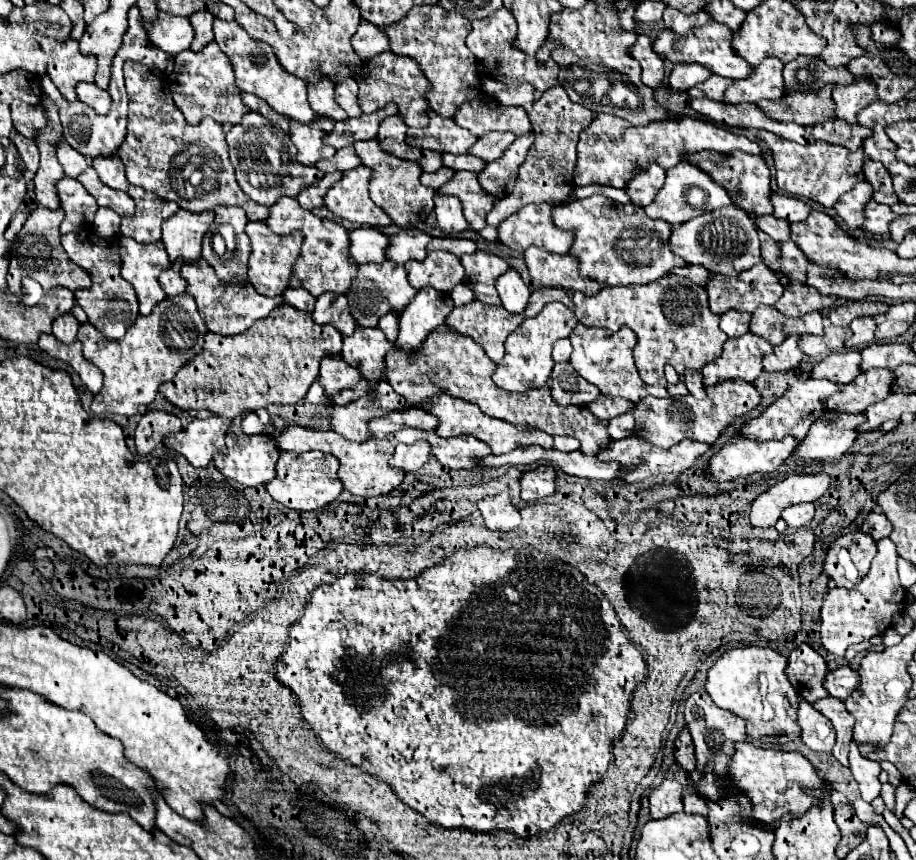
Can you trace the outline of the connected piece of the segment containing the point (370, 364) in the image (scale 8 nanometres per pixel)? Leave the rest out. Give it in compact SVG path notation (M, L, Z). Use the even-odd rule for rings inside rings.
M357 326L351 336L343 336L341 358L357 368L367 380L373 380L369 392L375 388L377 380L383 378L385 370L385 354L391 350L391 342L387 342L379 328L363 328Z

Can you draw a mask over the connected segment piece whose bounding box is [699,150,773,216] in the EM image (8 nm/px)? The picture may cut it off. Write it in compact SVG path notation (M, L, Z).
M731 152L729 160L723 166L701 162L701 170L705 170L717 184L721 184L731 200L735 202L735 186L743 196L743 202L755 214L773 214L771 208L771 174L763 158L751 156L745 152Z

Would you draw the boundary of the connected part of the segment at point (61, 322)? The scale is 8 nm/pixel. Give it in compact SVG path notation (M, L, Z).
M61 314L53 320L53 336L59 338L65 344L71 344L77 340L77 332L79 332L79 322L73 314Z

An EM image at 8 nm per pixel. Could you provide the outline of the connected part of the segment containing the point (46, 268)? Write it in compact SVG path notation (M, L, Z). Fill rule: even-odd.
M35 208L29 214L27 222L23 224L21 232L17 234L17 238L11 244L11 266L9 266L9 274L7 274L7 284L13 294L17 294L17 296L23 294L21 280L27 276L37 280L43 286L43 290L49 290L53 286L65 286L71 292L75 292L79 288L91 286L91 274L87 274L85 268L71 262L61 246L61 232L59 232L61 220L63 220L61 208L57 208L57 210Z

